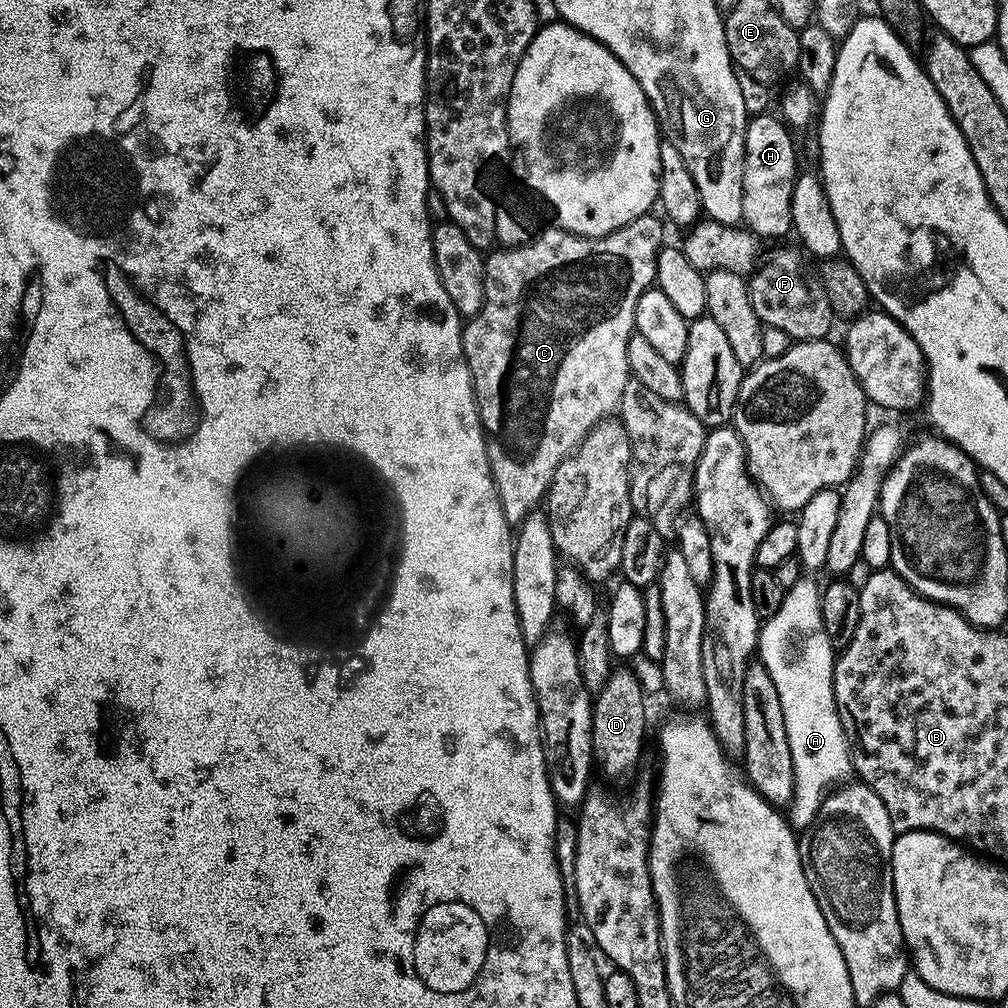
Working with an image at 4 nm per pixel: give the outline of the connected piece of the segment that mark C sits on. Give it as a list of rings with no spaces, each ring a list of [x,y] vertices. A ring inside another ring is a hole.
[[[656,214],[640,216],[634,222],[630,222],[628,227],[620,228],[610,236],[576,236],[562,227],[551,226],[552,228],[546,229],[544,233],[541,231],[539,234],[533,235],[527,244],[517,248],[501,247],[499,250],[487,253],[484,262],[484,284],[512,284],[512,288],[516,288],[516,292],[524,292],[524,304],[520,304],[520,344],[516,344],[516,356],[512,356],[512,372],[508,372],[508,416],[504,416],[501,420],[497,420],[497,418],[488,420],[488,424],[492,424],[492,428],[504,428],[504,432],[486,434],[486,436],[500,436],[500,440],[496,440],[496,448],[492,448],[492,455],[488,457],[488,465],[492,471],[492,481],[500,499],[502,514],[509,525],[519,526],[523,523],[525,518],[539,505],[536,503],[539,500],[541,503],[547,497],[548,487],[554,478],[554,470],[558,470],[560,463],[576,451],[576,447],[586,438],[588,431],[598,421],[609,419],[620,407],[620,399],[630,379],[626,350],[636,327],[634,322],[636,300],[646,288],[653,287],[656,278],[656,263],[666,244],[664,228],[660,225],[661,217],[657,216]],[[516,396],[528,396],[528,444],[524,444],[524,440],[520,440],[520,444],[516,444],[516,440],[512,438],[512,436],[516,436],[516,428],[520,428],[520,416],[516,416],[516,408],[520,408],[520,404],[516,404]]]

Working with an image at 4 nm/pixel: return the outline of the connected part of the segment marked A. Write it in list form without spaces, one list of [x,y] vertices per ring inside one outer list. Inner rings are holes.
[[[804,579],[808,580],[800,580],[793,588],[789,587],[785,591],[782,606],[773,616],[767,617],[761,623],[758,633],[758,660],[770,674],[778,690],[782,714],[786,718],[786,738],[790,738],[790,758],[794,762],[794,794],[791,804],[787,805],[786,816],[791,827],[796,830],[807,829],[815,821],[816,811],[820,808],[826,793],[835,789],[841,782],[847,781],[854,772],[852,754],[848,751],[848,739],[844,736],[840,716],[836,713],[832,685],[832,670],[836,667],[838,652],[831,638],[823,632],[824,623],[820,617],[821,589],[818,584],[816,588],[815,582],[812,581],[815,579]],[[796,632],[808,632],[797,648],[792,645]]]

